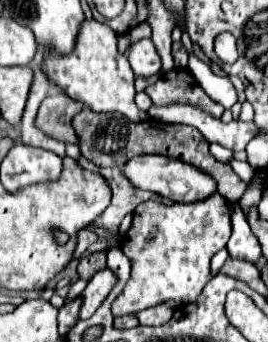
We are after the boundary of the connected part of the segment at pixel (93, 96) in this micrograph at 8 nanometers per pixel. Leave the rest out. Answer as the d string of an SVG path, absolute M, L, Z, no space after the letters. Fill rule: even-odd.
M84 21L76 37L76 49L66 57L48 55L44 59L44 71L48 79L60 85L68 97L82 101L86 107L92 107L96 113L120 113L130 121L146 121L148 113L136 109L134 103L134 73L128 65L126 55L118 51L116 33L98 21Z

